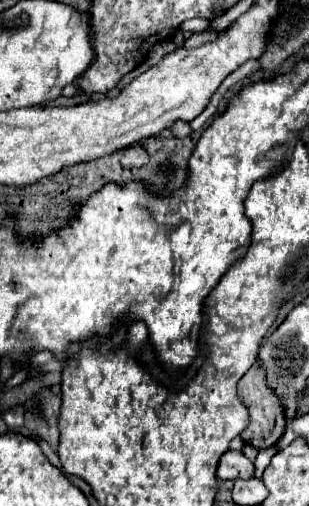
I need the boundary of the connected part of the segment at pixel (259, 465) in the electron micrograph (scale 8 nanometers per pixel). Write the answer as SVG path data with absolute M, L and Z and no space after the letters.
M272 446L268 449L260 450L255 461L255 472L254 476L258 479L262 479L263 473L271 462L272 457L277 453L278 449L276 446Z

